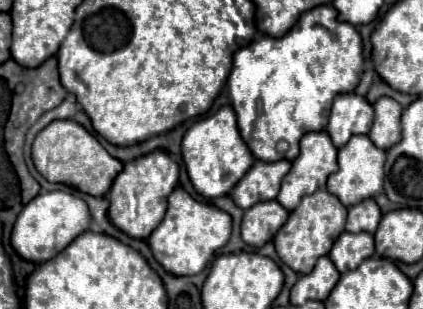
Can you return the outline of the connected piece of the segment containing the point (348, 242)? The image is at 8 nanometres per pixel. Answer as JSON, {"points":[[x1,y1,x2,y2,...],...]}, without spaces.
{"points":[[341,233,329,253,331,261,339,269,339,273,347,273,355,269,361,261,375,253,375,243,371,233]]}

